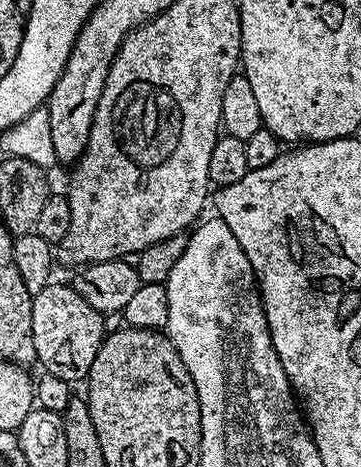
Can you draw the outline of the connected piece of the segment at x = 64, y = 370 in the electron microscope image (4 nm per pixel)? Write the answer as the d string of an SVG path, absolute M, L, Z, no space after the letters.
M52 284L37 292L31 300L33 304L33 348L37 348L37 362L46 373L61 376L61 380L72 384L82 383L93 368L93 360L101 348L105 337L105 318L85 296L81 296L70 284Z

